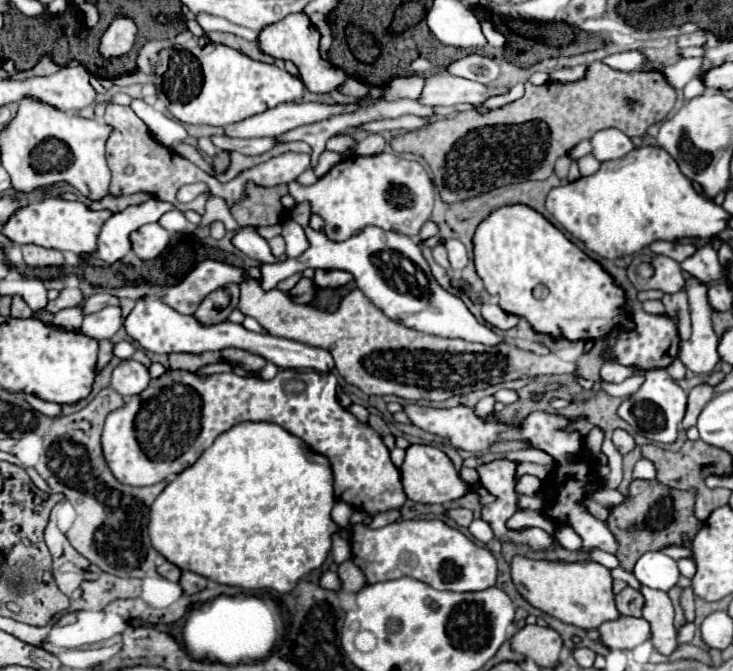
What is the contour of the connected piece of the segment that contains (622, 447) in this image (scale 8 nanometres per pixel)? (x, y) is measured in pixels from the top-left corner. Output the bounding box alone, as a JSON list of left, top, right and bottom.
[612,429,636,455]

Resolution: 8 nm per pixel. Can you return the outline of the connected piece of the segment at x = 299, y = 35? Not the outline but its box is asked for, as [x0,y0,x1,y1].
[260,11,348,95]

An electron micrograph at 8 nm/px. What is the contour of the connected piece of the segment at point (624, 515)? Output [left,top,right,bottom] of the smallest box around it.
[606,479,700,571]

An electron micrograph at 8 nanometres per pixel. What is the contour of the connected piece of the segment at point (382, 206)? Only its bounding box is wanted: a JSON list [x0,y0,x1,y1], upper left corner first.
[288,153,434,241]

